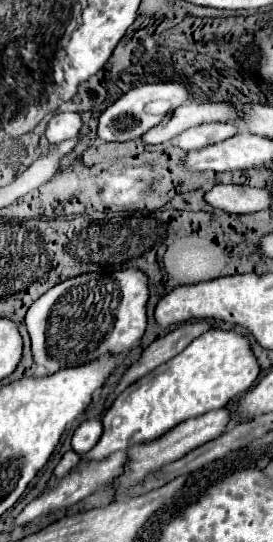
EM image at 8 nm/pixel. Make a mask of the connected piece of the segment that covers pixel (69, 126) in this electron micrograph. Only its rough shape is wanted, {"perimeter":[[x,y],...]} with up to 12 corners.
{"perimeter":[[75,112],[55,114],[47,128],[47,142],[61,142],[81,130]]}

